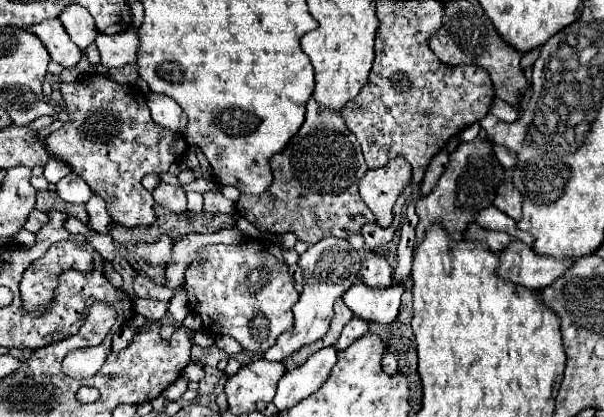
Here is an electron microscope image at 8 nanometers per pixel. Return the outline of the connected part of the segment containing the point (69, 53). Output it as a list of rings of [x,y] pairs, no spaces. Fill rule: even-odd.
[[[47,19],[37,25],[25,27],[25,31],[37,35],[45,49],[51,55],[51,61],[63,65],[63,67],[75,67],[79,59],[83,57],[83,51],[69,39],[67,31],[63,29],[59,19]]]

